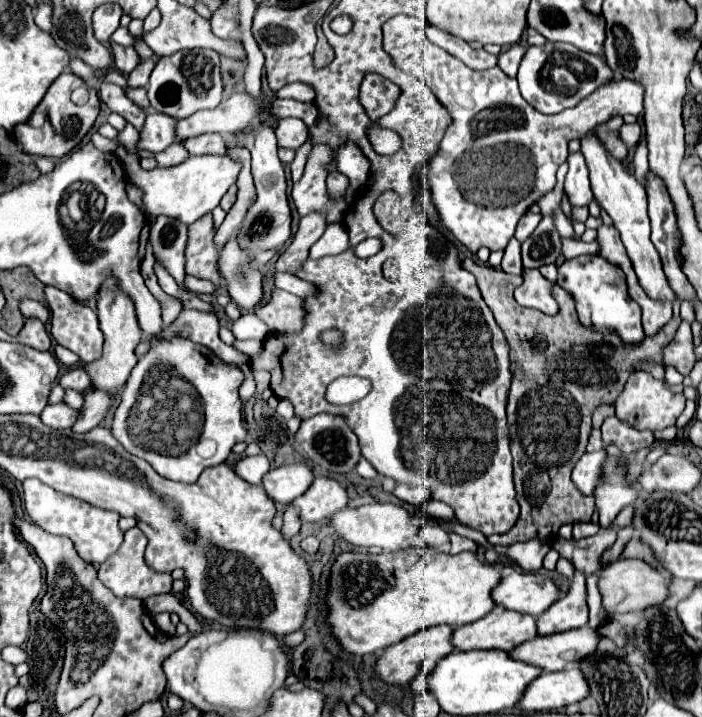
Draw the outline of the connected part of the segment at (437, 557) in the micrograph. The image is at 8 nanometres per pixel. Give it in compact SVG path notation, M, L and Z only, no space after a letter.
M434 548L388 554L342 552L330 568L326 622L340 648L356 656L378 652L430 626L470 624L494 610L490 592L500 582L502 568L480 562L472 552L452 556Z

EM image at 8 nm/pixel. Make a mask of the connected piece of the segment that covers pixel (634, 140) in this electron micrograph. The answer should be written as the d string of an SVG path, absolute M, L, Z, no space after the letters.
M638 122L626 124L622 126L622 140L628 144L628 148L634 148L640 141L642 136L642 128Z

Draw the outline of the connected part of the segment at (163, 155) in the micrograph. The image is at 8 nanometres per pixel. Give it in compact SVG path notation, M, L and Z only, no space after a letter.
M170 144L164 152L154 154L154 160L158 166L178 166L188 158L188 152L182 144Z

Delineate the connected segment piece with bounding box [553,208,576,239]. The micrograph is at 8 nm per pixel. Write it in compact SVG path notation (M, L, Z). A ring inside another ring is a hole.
M559 208L553 213L553 220L561 237L576 239L572 224L567 219L562 209Z

